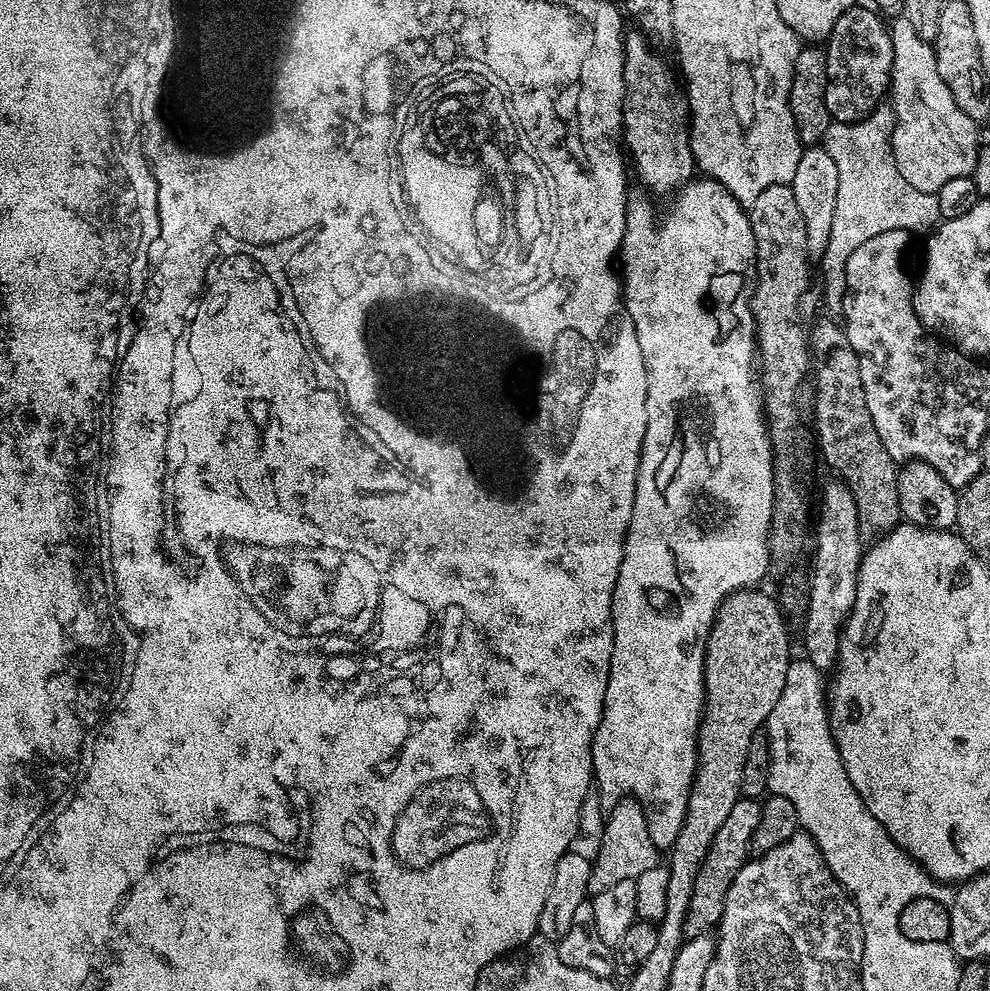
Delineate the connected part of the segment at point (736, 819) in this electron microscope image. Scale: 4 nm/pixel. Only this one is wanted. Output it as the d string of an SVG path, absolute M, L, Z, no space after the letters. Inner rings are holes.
M742 798L730 810L730 818L722 822L718 834L714 834L714 842L710 842L710 850L698 870L698 878L694 878L694 894L690 894L688 917L684 919L685 937L703 936L708 927L719 925L722 910L726 902L726 890L730 890L730 882L742 870L742 866L750 859L754 826L758 826L761 801L756 798Z

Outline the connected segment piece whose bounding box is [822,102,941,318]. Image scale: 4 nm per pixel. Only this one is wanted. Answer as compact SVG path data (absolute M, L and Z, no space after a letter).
M881 102L871 115L853 124L833 122L826 130L822 147L834 158L834 166L838 168L838 202L834 205L834 226L830 226L830 242L822 257L824 263L824 304L828 307L827 315L840 318L844 315L844 299L846 298L846 262L858 246L870 242L870 238L878 238L878 234L886 234L888 230L906 230L910 234L927 233L941 223L938 210L938 198L930 192L914 190L902 174L898 174L898 166L892 157L892 131L896 125L896 115L891 103Z

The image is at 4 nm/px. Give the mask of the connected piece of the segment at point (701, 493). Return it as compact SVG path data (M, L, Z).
M693 178L683 185L675 193L676 201L672 204L672 209L664 216L664 224L656 228L656 212L652 209L652 204L648 200L629 199L628 217L626 218L626 230L624 231L624 241L620 243L618 253L618 264L624 267L622 271L622 299L624 311L630 314L634 322L634 330L638 334L638 344L642 346L642 358L648 371L648 386L646 388L646 438L640 451L640 464L636 475L636 493L634 494L634 510L630 514L630 526L624 539L624 557L622 566L618 570L618 578L614 586L612 595L612 629L614 630L614 650L612 651L612 661L610 662L610 678L606 686L606 698L604 699L604 717L598 722L598 730L594 734L592 743L592 770L594 773L594 784L600 794L600 806L605 810L611 810L620 800L628 797L635 798L640 804L644 823L650 834L650 838L661 850L671 849L676 841L678 830L682 830L684 819L686 818L686 806L692 793L692 779L696 776L696 735L700 729L700 719L704 716L704 647L708 641L708 631L712 628L712 623L716 620L716 612L720 604L732 592L740 592L743 588L755 589L756 584L768 572L768 563L773 563L774 557L770 547L770 537L772 534L772 507L776 497L776 469L774 467L774 449L772 447L772 437L770 435L770 424L766 419L766 396L762 391L761 381L758 379L758 349L756 347L756 321L752 318L752 305L750 303L754 288L754 277L756 274L756 243L754 242L754 230L748 221L748 214L745 205L739 204L726 186L722 186L717 180L707 178Z

